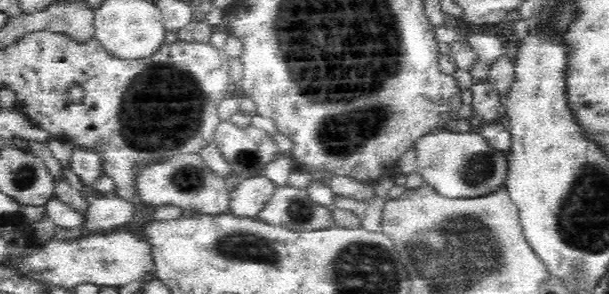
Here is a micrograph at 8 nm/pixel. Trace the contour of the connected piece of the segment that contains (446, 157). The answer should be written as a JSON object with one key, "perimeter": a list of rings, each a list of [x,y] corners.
{"perimeter":[[[440,129],[426,134],[416,142],[417,167],[424,183],[435,188],[443,197],[474,198],[504,187],[508,159],[501,151],[492,149],[477,132],[452,132]]]}

